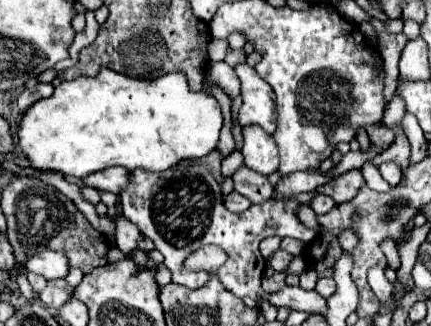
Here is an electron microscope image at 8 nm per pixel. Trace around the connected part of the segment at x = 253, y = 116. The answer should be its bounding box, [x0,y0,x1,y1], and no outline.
[236,65,276,135]

